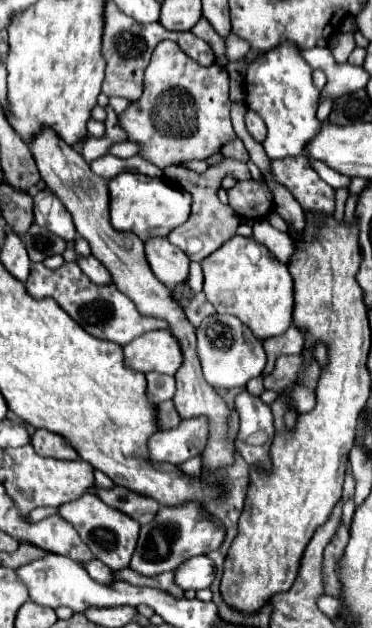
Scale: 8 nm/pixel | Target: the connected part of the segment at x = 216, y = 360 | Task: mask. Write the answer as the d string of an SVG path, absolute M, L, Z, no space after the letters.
M213 314L197 328L197 350L203 366L203 376L213 388L243 388L251 378L261 376L267 354L263 342L235 316Z

